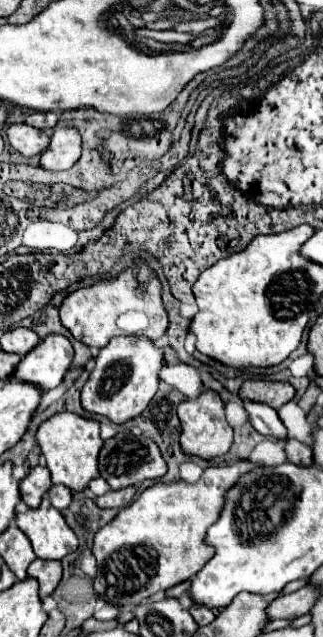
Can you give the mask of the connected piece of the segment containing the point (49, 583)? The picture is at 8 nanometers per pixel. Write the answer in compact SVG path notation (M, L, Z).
M33 560L27 570L27 578L35 578L39 582L39 598L53 594L61 580L61 562L57 560Z

